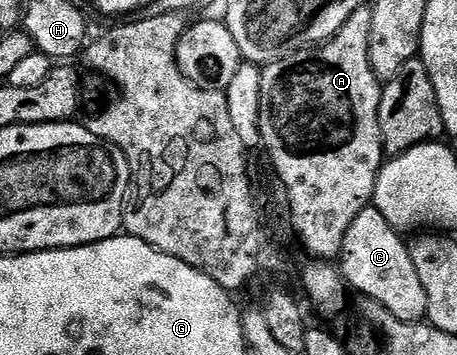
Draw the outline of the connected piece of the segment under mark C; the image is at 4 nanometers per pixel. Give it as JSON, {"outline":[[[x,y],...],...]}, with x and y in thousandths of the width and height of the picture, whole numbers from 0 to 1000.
{"outline":[[[807,583],[772,617],[772,631],[764,651],[755,651],[755,685],[746,715],[746,766],[753,792],[770,817],[777,814],[807,848],[834,854],[851,887],[877,899],[877,910],[926,910],[934,901],[934,856],[930,854],[930,808],[921,808],[921,786],[912,777],[912,752],[904,752],[904,730],[891,704],[893,682],[880,679],[875,648],[864,645],[847,620],[834,594],[818,583]]]}

